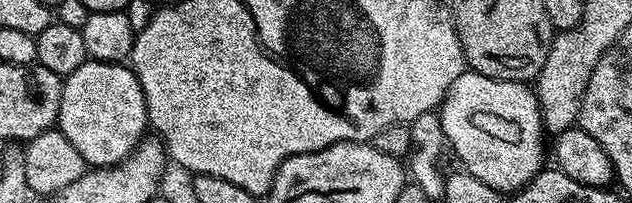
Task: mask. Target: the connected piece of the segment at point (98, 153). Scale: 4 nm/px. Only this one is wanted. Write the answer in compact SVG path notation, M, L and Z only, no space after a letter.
M88 59L76 71L72 71L62 82L60 95L60 111L56 127L80 151L87 166L118 165L134 148L143 141L148 133L146 120L146 100L140 87L140 79L136 79L129 64L116 61L95 61Z

